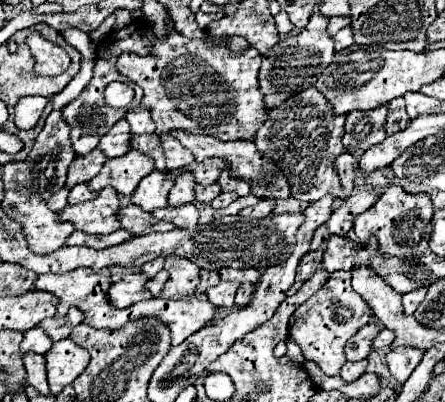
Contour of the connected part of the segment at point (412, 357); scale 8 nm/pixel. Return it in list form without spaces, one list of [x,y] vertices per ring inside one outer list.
[[[391,349],[387,353],[387,367],[397,383],[405,383],[419,365],[423,353],[419,349]]]

